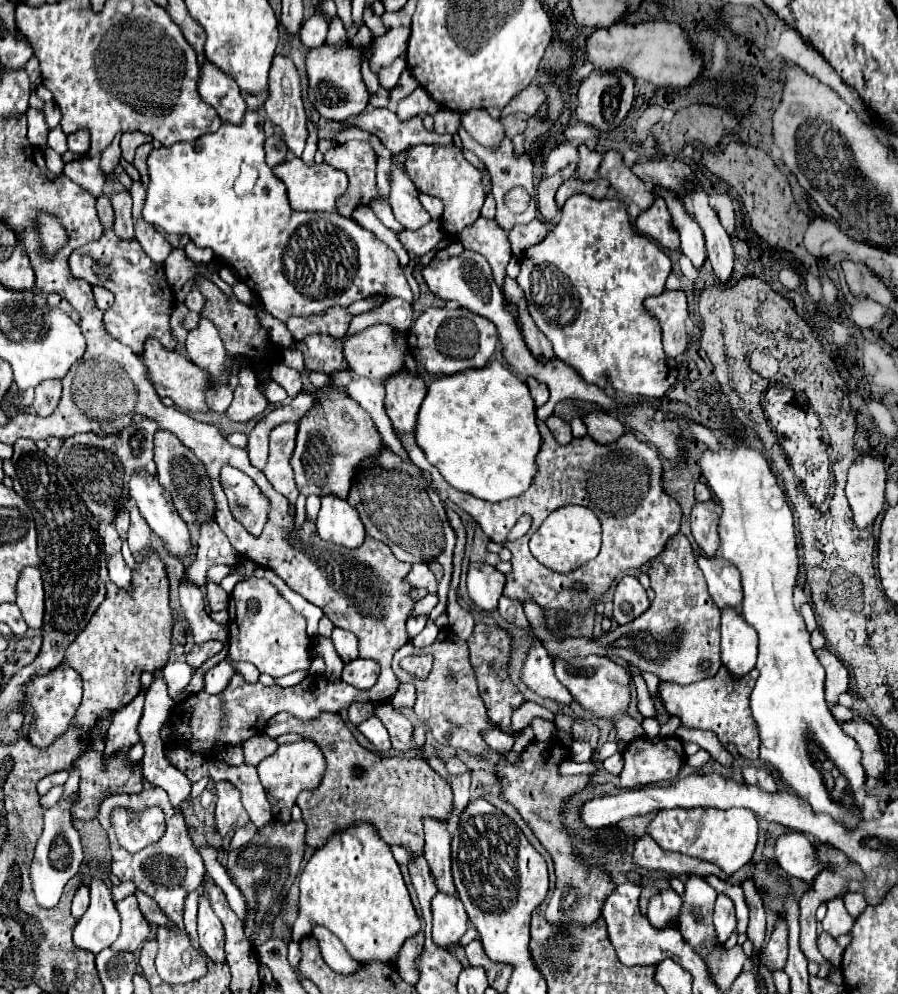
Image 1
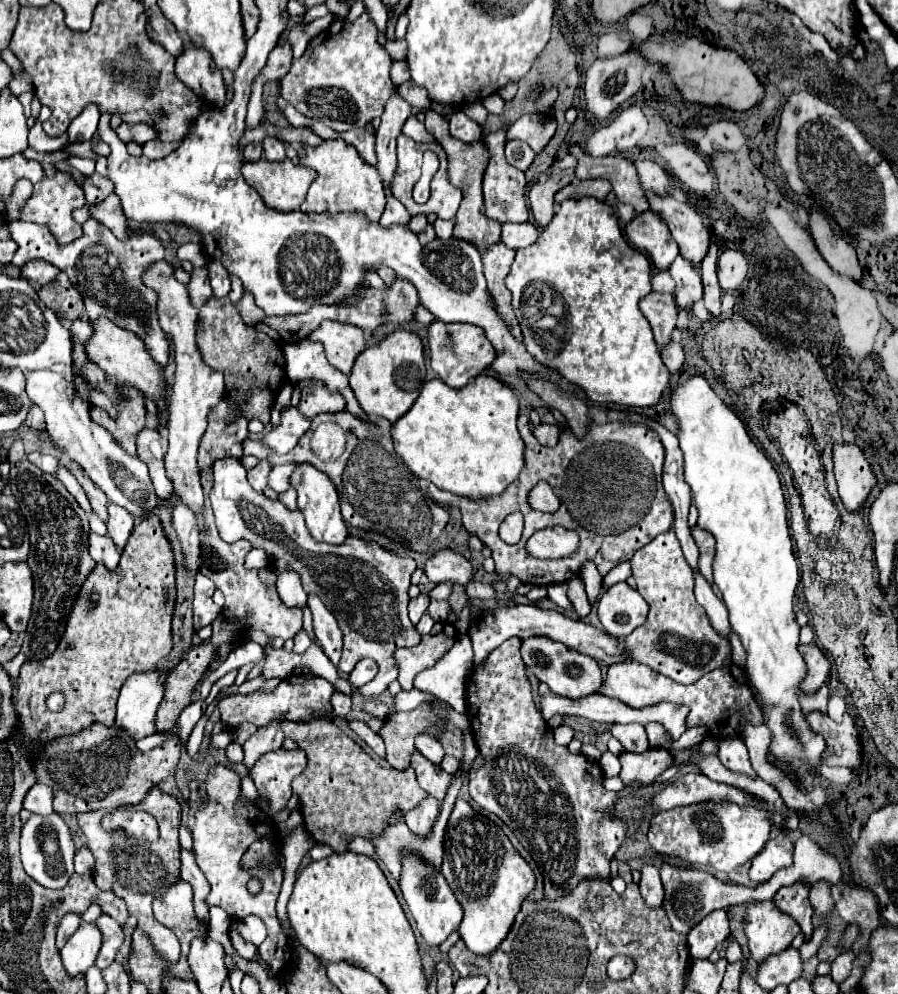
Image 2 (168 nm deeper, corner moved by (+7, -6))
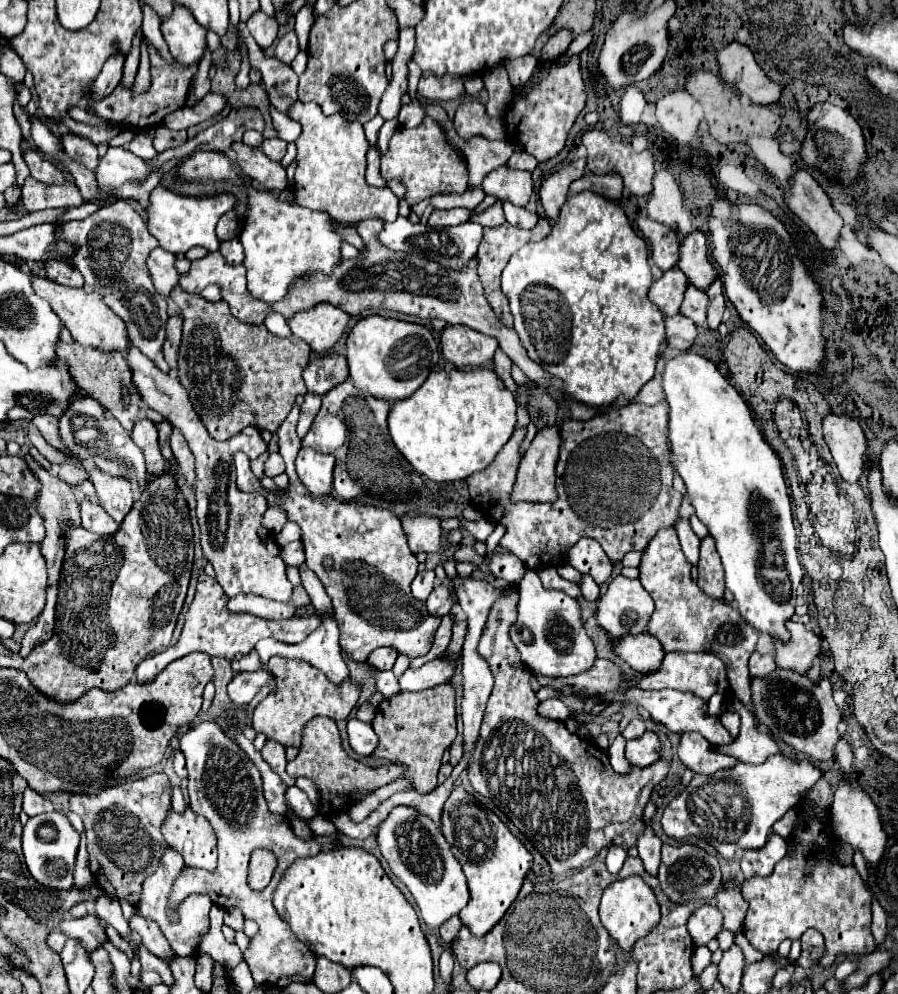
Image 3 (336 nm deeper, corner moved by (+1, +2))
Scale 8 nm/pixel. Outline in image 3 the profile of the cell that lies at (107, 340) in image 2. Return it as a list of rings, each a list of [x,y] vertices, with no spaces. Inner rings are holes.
[[[34,276],[34,290],[40,298],[48,300],[50,306],[54,308],[54,312],[60,316],[60,320],[64,322],[64,326],[70,330],[72,338],[82,344],[82,346],[92,346],[98,350],[106,350],[106,352],[126,352],[130,346],[130,338],[128,338],[128,330],[126,324],[122,322],[122,318],[118,318],[100,298],[100,294],[88,294],[82,288],[68,288],[68,286],[60,286],[56,282],[50,282],[46,278],[38,278]]]

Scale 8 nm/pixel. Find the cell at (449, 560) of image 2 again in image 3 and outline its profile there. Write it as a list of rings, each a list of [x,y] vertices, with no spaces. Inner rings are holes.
[[[406,516],[402,518],[402,526],[408,536],[408,546],[414,554],[418,552],[446,552],[444,544],[444,534],[438,518],[428,518],[428,516]]]

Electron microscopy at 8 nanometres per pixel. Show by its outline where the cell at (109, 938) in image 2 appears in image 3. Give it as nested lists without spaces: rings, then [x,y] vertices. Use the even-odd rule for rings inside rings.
[[[88,914],[84,918],[66,918],[58,930],[62,930],[66,936],[70,938],[78,938],[82,940],[82,944],[94,952],[98,948],[102,948],[106,942],[108,942],[108,936],[106,936],[106,928],[102,924],[102,920],[96,916],[96,914]]]

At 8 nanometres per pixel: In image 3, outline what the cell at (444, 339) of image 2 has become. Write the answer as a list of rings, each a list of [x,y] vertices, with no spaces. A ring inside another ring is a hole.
[[[446,326],[440,334],[442,354],[456,368],[488,366],[498,348],[498,340],[468,326]]]

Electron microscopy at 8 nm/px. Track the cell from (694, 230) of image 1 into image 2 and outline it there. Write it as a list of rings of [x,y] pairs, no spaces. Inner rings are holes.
[[[678,256],[674,260],[674,264],[670,266],[670,276],[676,282],[676,304],[678,308],[686,310],[692,308],[700,298],[702,298],[702,282],[700,282],[700,274],[696,272],[696,268],[684,260],[682,256]]]

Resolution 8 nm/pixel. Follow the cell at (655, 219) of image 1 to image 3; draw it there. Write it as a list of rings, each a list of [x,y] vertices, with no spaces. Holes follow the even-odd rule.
[[[638,218],[638,228],[644,236],[644,240],[650,244],[652,250],[652,260],[662,268],[670,270],[678,262],[678,238],[672,228],[666,228],[650,218]]]

